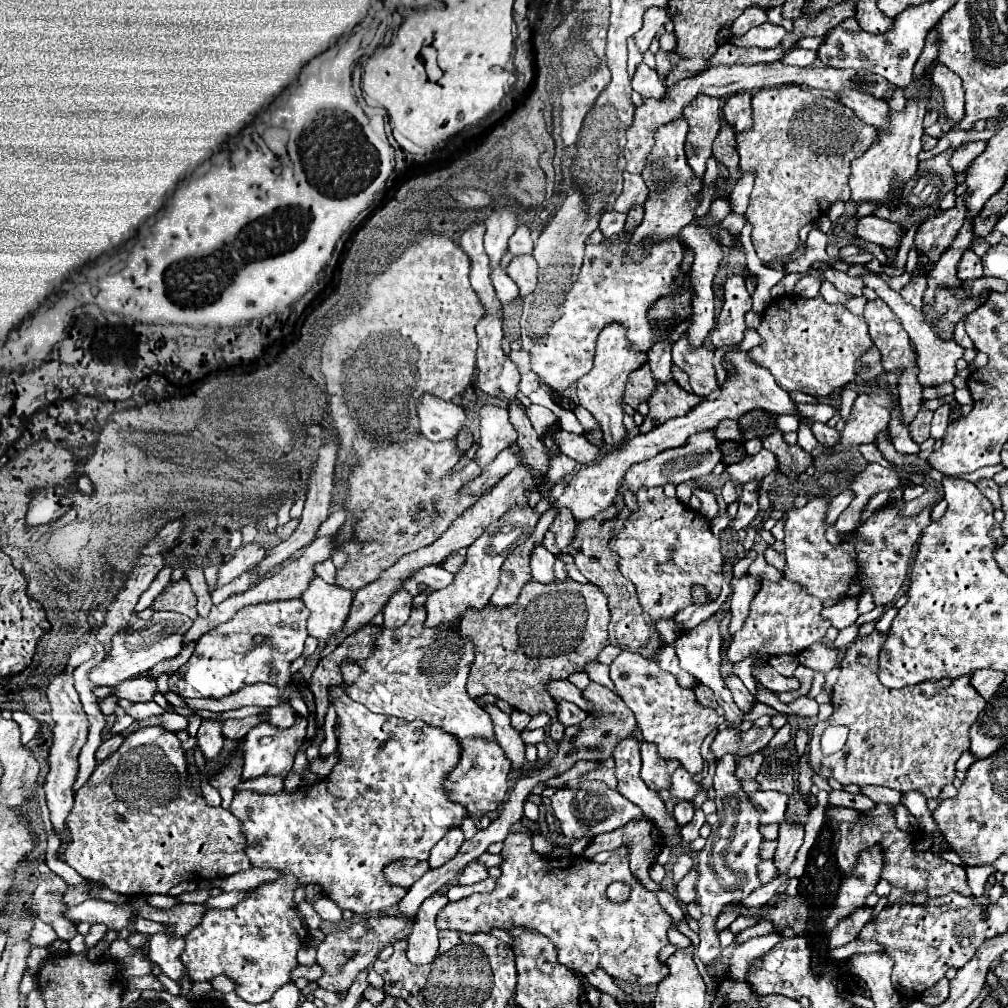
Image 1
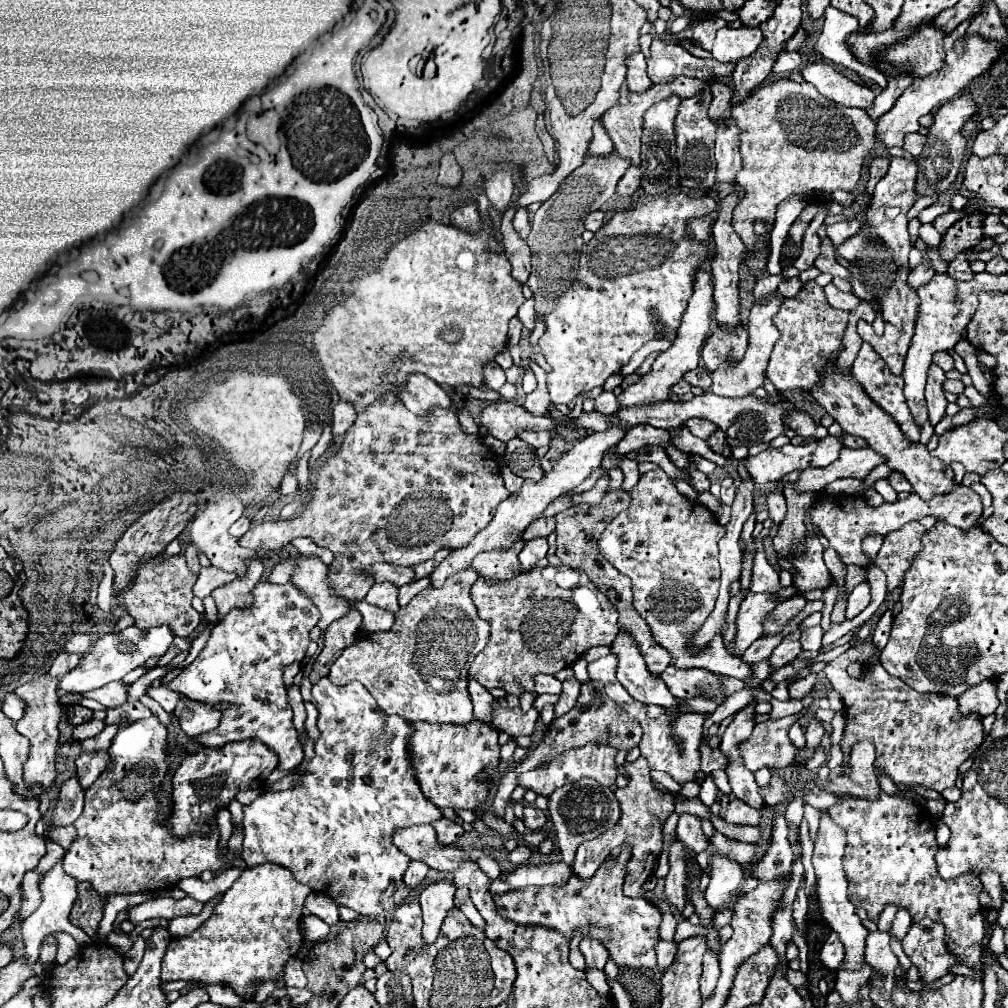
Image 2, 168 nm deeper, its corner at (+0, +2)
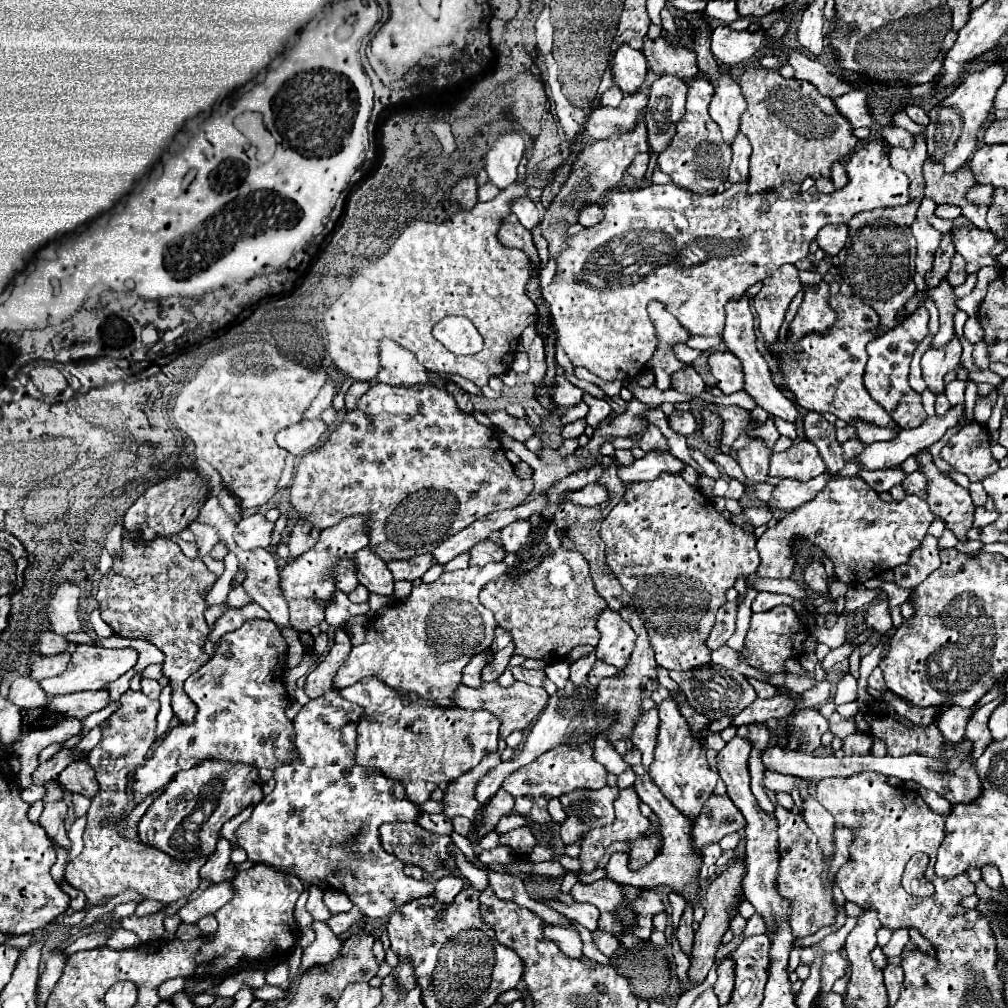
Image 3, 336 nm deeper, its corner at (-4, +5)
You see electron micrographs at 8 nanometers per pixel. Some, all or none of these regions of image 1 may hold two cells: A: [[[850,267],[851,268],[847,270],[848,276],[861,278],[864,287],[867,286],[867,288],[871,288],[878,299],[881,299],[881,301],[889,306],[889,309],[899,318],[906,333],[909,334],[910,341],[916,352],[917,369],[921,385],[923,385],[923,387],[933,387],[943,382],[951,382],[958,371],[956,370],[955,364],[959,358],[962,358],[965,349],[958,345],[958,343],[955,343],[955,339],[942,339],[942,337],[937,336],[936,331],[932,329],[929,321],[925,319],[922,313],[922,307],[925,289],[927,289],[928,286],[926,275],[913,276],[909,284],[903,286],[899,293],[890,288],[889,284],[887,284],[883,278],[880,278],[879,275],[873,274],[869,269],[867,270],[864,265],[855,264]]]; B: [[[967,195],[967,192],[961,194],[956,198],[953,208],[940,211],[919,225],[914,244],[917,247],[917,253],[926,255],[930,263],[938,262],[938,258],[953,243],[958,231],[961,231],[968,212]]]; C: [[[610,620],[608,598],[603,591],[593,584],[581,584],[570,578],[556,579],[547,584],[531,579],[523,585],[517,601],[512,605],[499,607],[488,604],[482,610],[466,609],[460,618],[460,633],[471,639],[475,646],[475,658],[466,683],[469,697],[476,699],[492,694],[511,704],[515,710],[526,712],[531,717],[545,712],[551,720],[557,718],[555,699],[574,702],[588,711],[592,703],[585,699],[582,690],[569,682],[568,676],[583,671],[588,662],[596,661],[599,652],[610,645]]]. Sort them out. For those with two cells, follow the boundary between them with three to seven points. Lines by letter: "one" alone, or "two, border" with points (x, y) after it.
A: two, border (900, 293), (907, 302), (921, 311)
B: one
C: two, border (567, 679), (553, 679), (545, 684), (547, 692), (554, 699)

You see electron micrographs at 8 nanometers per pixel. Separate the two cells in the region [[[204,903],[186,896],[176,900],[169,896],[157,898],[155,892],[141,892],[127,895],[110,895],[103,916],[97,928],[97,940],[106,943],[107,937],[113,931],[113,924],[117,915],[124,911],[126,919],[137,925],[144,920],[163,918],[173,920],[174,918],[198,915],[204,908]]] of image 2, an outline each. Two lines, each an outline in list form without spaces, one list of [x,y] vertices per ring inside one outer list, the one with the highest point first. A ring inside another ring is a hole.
[[[155,892],[110,895],[105,908],[103,908],[103,916],[97,928],[97,940],[106,943],[108,935],[113,931],[114,921],[120,912],[125,911],[129,906],[143,904],[143,902],[153,897],[156,897]]]
[[[165,896],[163,898],[153,897],[143,904],[129,906],[124,912],[126,919],[137,925],[139,922],[154,918],[170,921],[179,916],[198,915],[204,909],[203,907],[203,902],[189,896],[181,898],[181,900]]]

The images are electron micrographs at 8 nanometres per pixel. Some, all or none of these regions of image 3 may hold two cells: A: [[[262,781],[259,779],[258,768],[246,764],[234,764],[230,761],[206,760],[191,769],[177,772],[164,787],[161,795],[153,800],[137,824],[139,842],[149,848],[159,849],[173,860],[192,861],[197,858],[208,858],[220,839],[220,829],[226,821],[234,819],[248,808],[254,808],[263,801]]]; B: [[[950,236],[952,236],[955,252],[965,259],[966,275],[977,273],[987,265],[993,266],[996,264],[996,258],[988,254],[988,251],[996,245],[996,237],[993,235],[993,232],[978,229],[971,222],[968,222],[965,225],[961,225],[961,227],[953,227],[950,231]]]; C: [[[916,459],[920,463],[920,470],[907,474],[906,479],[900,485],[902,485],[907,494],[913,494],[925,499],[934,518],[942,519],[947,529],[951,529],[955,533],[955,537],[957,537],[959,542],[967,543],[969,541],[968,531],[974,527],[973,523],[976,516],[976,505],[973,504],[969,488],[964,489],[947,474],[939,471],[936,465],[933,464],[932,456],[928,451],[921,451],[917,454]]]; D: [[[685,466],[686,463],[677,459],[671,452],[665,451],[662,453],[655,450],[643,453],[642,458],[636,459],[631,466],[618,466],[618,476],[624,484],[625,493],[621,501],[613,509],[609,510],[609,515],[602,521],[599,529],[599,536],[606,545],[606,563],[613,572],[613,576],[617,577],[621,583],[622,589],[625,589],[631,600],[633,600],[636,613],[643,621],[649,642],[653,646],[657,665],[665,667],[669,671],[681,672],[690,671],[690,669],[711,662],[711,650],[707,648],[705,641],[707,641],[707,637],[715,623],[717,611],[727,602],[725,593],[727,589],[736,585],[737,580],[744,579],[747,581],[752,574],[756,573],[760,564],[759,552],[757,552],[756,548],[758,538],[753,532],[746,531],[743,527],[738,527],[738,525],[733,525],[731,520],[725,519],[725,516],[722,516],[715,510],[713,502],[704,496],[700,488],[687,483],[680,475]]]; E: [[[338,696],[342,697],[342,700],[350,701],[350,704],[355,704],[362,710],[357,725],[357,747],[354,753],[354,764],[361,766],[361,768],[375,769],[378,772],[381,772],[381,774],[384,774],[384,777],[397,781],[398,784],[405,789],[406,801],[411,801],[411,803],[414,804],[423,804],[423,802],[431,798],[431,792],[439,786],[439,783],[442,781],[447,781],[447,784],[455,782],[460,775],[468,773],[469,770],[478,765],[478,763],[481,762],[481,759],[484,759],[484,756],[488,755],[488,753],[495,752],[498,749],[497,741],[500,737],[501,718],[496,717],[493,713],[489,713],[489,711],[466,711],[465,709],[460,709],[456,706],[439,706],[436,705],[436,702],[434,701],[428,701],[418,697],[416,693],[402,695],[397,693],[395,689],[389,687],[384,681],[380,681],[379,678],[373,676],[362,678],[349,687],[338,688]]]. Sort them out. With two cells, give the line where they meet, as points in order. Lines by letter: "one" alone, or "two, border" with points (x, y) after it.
A: one
B: one
C: two, border (920, 469), (927, 480), (926, 499)
D: two, border (679, 474), (662, 472), (654, 479), (633, 480), (624, 484)
E: one

